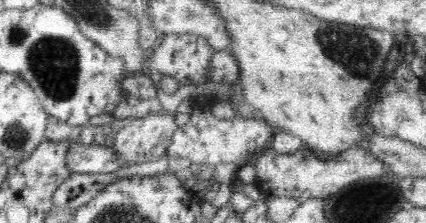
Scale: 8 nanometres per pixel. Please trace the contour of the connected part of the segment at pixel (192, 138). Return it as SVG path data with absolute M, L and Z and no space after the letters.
M195 109L192 110L189 121L175 130L163 163L165 160L178 161L182 158L199 163L203 167L224 162L225 164L234 163L237 168L240 168L248 163L249 152L269 143L269 139L275 132L276 130L269 126L264 118L252 112L235 114L231 118L220 118L211 110Z

